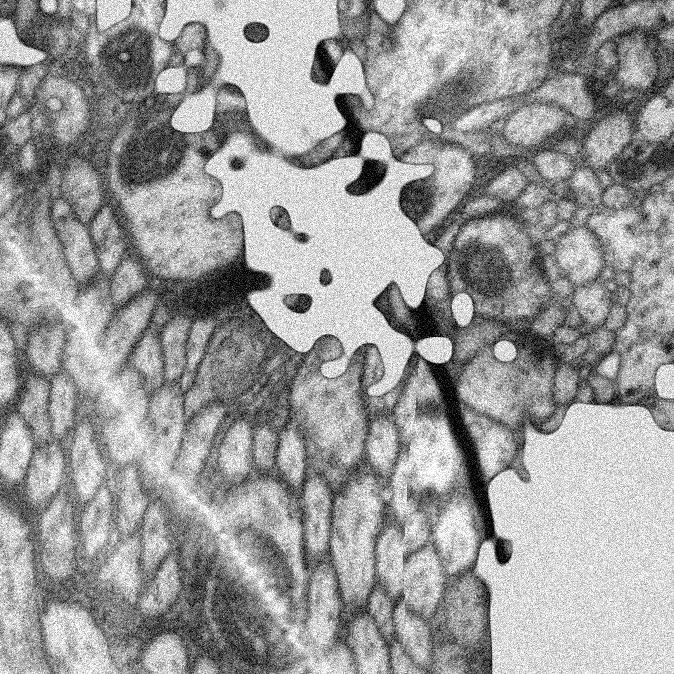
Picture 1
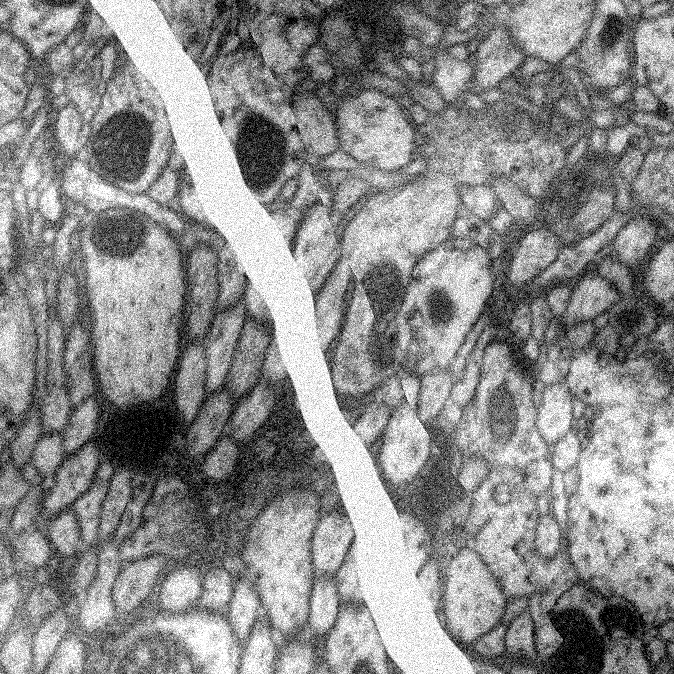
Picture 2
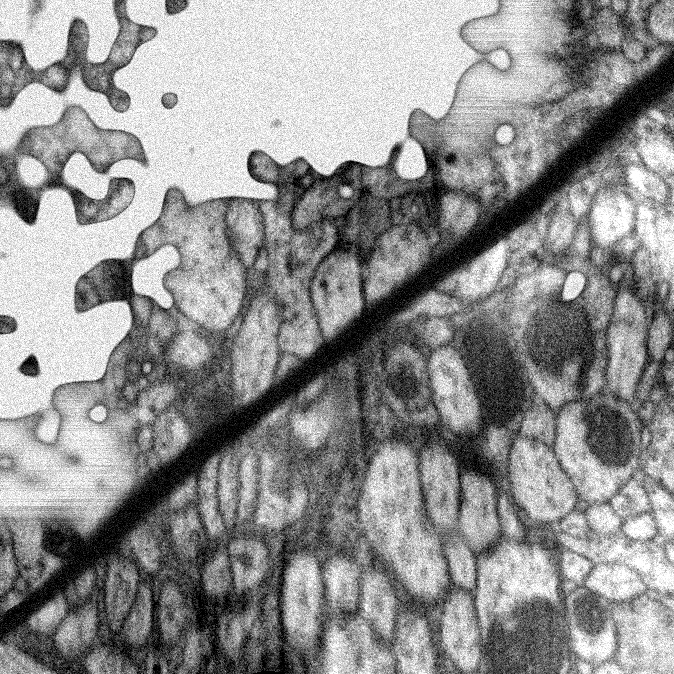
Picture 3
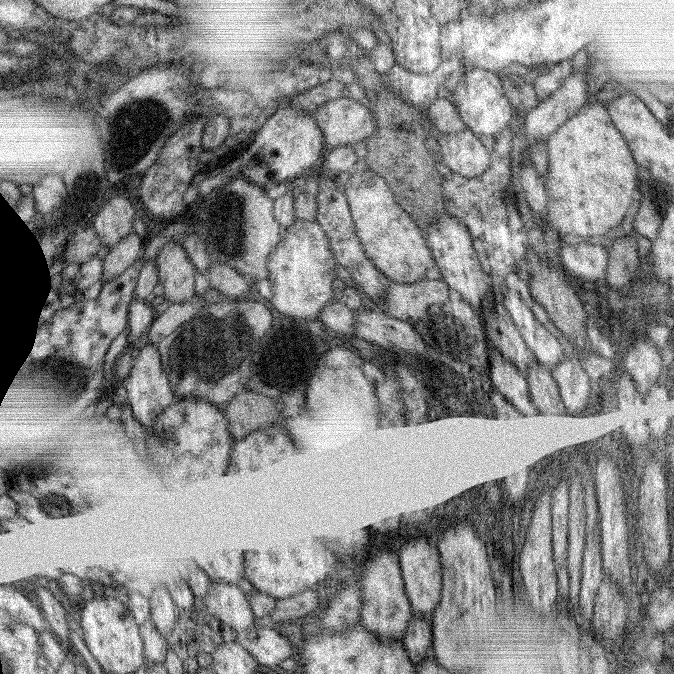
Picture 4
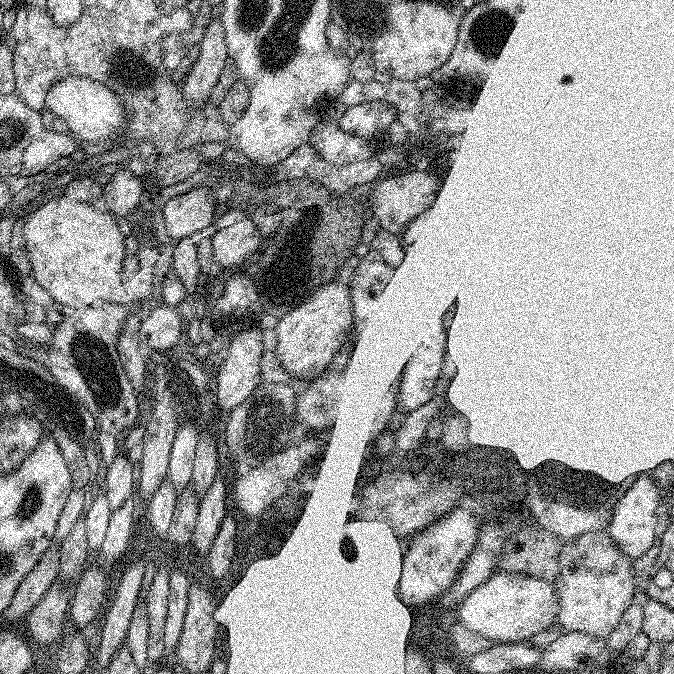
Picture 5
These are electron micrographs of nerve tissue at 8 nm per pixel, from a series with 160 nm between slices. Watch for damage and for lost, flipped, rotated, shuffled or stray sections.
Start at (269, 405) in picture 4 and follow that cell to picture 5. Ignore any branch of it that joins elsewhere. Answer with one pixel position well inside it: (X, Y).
(531, 551)

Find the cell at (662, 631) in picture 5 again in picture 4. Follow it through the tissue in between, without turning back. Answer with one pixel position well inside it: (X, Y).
(178, 590)

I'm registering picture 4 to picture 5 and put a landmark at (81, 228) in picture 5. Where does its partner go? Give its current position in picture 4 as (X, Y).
(585, 145)

